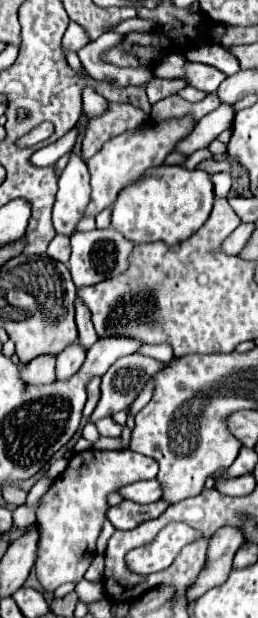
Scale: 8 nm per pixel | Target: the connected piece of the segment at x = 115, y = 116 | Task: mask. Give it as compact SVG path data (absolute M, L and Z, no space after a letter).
M108 101L108 109L100 117L92 117L86 123L82 139L82 159L88 161L100 147L126 131L136 131L148 123L148 113L132 103Z

